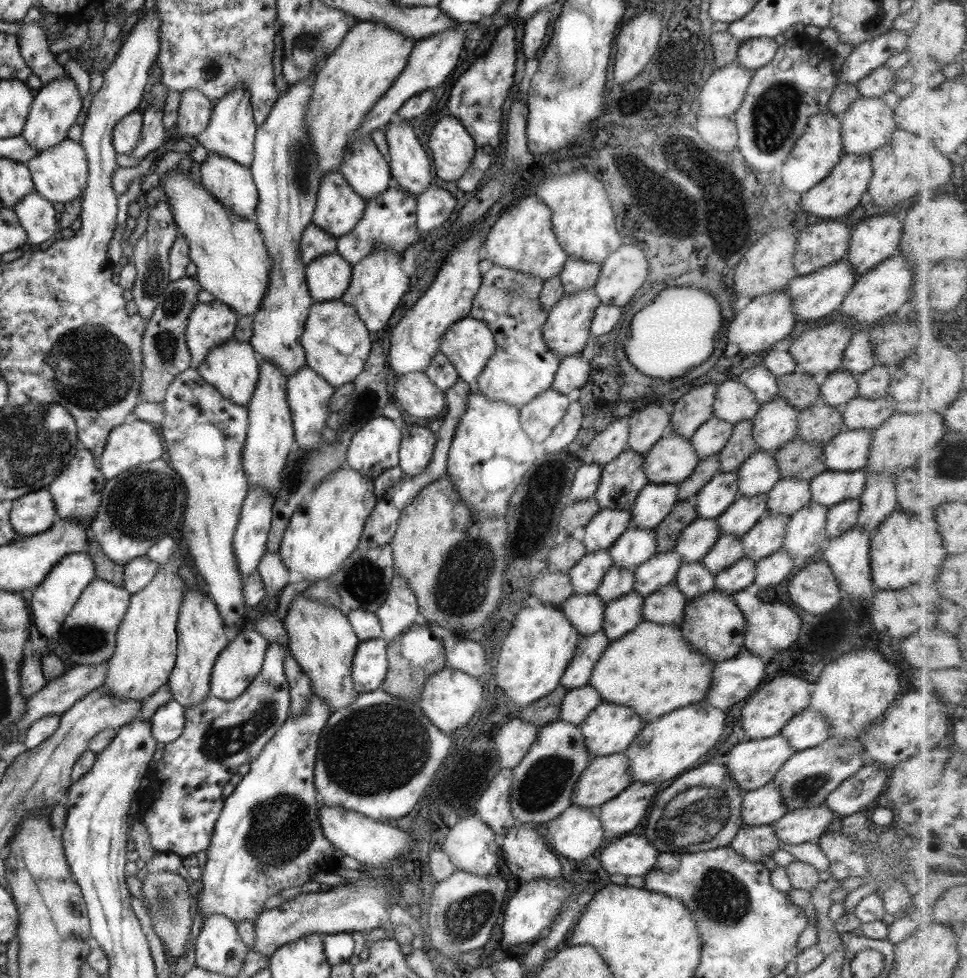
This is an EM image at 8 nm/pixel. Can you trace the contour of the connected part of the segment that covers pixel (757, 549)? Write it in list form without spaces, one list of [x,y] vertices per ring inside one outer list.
[[[766,513],[756,522],[743,537],[740,538],[744,557],[747,560],[759,560],[779,550],[783,544],[783,536],[790,516]]]

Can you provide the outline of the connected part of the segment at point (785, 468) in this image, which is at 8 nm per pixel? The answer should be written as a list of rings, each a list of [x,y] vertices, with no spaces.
[[[803,438],[792,439],[773,453],[780,478],[810,481],[826,471],[822,462],[822,446]]]

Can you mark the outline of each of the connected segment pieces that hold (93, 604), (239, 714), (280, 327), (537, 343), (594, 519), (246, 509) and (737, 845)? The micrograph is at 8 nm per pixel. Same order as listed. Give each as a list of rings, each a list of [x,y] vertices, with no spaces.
[[[97,578],[91,580],[61,623],[55,640],[56,651],[74,665],[102,664],[108,660],[115,650],[116,632],[127,610],[129,598],[131,595],[123,587]]]
[[[267,642],[267,650],[258,675],[249,682],[239,697],[233,701],[224,701],[208,695],[205,699],[184,708],[185,722],[181,734],[177,740],[164,744],[161,759],[155,764],[155,776],[139,795],[140,821],[147,828],[149,843],[156,853],[170,852],[184,859],[201,850],[207,850],[215,820],[223,806],[222,786],[237,773],[238,766],[250,763],[259,756],[263,745],[273,737],[289,716],[290,693],[284,675],[283,655],[285,646],[279,646],[277,642]]]
[[[313,67],[305,79],[290,85],[288,91],[277,97],[267,118],[255,131],[253,161],[249,166],[258,198],[253,220],[263,238],[267,256],[271,258],[271,271],[261,305],[252,316],[252,334],[248,343],[260,360],[277,365],[285,377],[305,365],[300,338],[313,303],[305,284],[305,265],[299,257],[299,238],[303,228],[311,224],[322,177],[317,171],[315,151],[303,121],[315,72],[317,69]]]
[[[493,265],[482,275],[480,287],[473,297],[472,307],[469,316],[475,320],[483,321],[487,328],[491,329],[493,340],[495,340],[495,350],[491,357],[487,359],[483,371],[477,377],[476,386],[486,397],[486,400],[501,400],[510,406],[519,408],[525,405],[535,396],[549,390],[552,386],[554,374],[559,364],[557,355],[545,345],[541,336],[541,328],[546,320],[546,314],[537,298],[543,281],[539,277],[533,277],[515,269],[507,269],[501,265]]]
[[[599,509],[584,526],[583,547],[586,552],[607,551],[630,526],[631,516],[625,510]]]
[[[261,487],[249,489],[242,500],[232,541],[241,582],[251,571],[257,570],[257,563],[266,550],[272,502],[271,493],[263,491]]]
[[[773,824],[763,826],[742,826],[728,846],[733,852],[743,856],[747,862],[759,862],[763,858],[769,858],[779,844],[779,838],[775,836]]]

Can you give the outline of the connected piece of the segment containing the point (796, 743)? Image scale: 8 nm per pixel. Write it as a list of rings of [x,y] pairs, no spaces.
[[[806,707],[783,725],[780,735],[795,752],[799,752],[823,742],[829,736],[829,727],[819,712]]]

